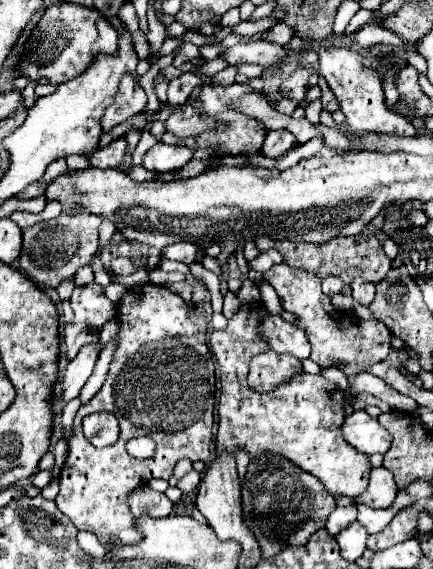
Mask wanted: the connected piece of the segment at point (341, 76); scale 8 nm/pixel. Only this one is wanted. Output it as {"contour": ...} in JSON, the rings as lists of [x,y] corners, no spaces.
{"contour":[[[320,46],[318,50],[318,74],[324,76],[330,90],[334,92],[340,110],[346,116],[350,132],[378,132],[396,136],[416,136],[416,128],[402,114],[390,112],[384,104],[384,90],[376,68],[366,68],[364,58],[356,50],[342,50],[336,46]]]}

